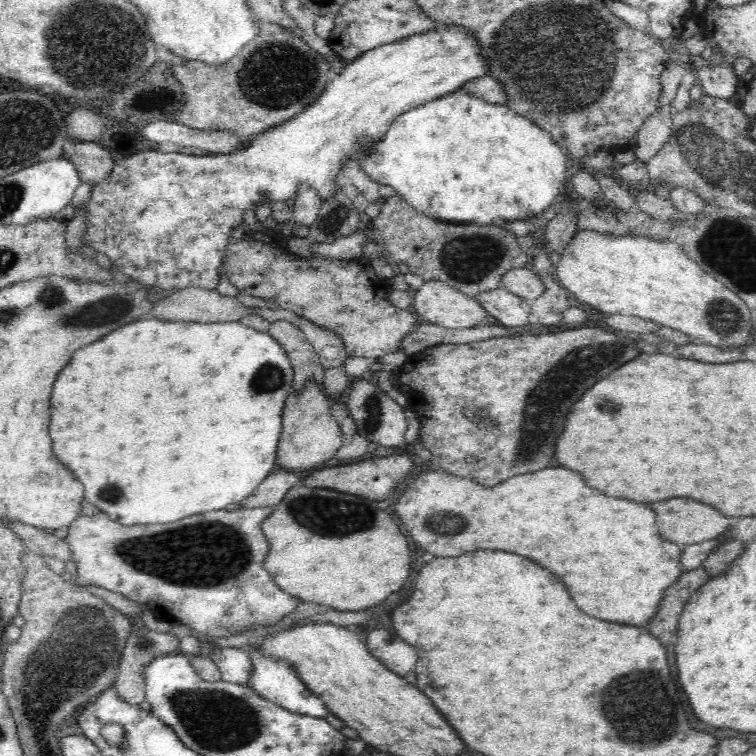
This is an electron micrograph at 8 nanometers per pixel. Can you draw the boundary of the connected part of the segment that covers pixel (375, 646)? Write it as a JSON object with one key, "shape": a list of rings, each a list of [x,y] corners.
{"shape":[[[374,630],[368,634],[366,647],[388,670],[396,674],[408,674],[416,668],[418,652],[414,646],[402,642],[388,630]]]}

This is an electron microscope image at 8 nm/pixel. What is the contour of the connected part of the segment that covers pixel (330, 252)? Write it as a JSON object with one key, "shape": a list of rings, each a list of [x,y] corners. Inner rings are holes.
{"shape":[[[361,227],[350,236],[340,236],[334,242],[307,243],[306,249],[309,249],[309,252],[324,254],[326,257],[360,259],[366,244],[370,242],[370,236],[368,236],[368,232],[364,232],[364,229],[364,227]]]}

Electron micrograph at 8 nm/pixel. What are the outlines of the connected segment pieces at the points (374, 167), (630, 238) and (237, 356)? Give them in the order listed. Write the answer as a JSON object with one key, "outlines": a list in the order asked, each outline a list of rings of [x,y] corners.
{"outlines":[[[[458,90],[454,93],[446,94],[437,100],[426,102],[422,106],[412,108],[404,114],[400,114],[396,120],[392,122],[388,132],[382,135],[373,143],[360,143],[357,146],[355,160],[361,165],[372,179],[380,184],[392,186],[398,196],[404,197],[416,210],[425,213],[433,219],[451,222],[494,222],[496,218],[504,218],[504,220],[514,220],[514,218],[524,218],[524,216],[540,216],[542,212],[564,190],[565,176],[567,174],[568,157],[562,153],[561,146],[552,138],[552,135],[534,122],[531,122],[525,116],[521,116],[513,110],[508,104],[490,103],[476,95],[464,90]]],[[[578,230],[555,256],[553,275],[575,298],[608,315],[637,316],[721,347],[744,348],[753,334],[751,312],[744,300],[708,271],[702,270],[680,243],[670,239]]],[[[138,320],[122,326],[120,330],[104,336],[104,340],[80,348],[70,364],[60,372],[52,392],[52,426],[50,434],[54,440],[54,450],[86,486],[85,499],[94,507],[110,515],[117,523],[130,526],[136,523],[176,522],[180,518],[220,510],[228,504],[241,503],[250,496],[260,483],[277,466],[276,454],[282,436],[282,416],[295,376],[286,349],[269,331],[259,331],[242,321],[196,322],[168,320]]]]}

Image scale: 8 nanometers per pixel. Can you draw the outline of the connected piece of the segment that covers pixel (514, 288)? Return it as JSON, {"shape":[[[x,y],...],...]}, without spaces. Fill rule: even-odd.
{"shape":[[[526,267],[510,269],[504,274],[501,286],[527,300],[538,298],[546,291],[540,275]]]}

